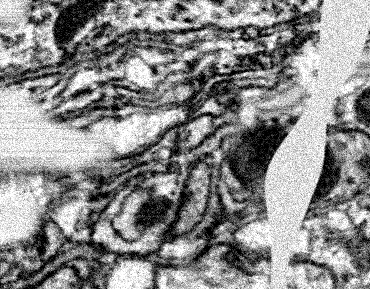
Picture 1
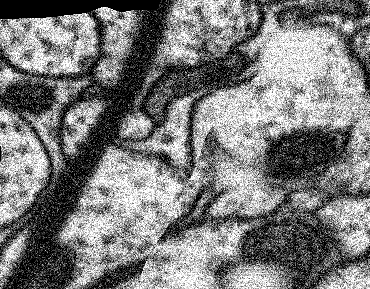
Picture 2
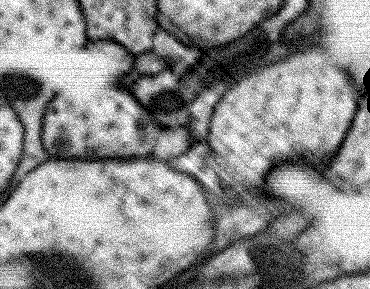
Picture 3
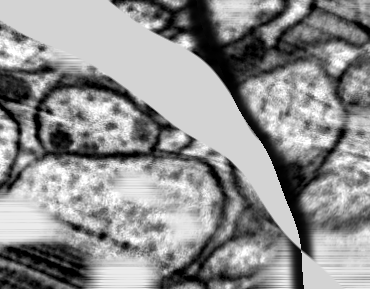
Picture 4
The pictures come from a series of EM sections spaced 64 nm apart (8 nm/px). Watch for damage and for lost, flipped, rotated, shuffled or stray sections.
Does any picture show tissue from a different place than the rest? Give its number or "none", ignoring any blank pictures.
1

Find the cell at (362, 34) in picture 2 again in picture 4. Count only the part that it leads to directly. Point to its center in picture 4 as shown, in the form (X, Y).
(366, 89)

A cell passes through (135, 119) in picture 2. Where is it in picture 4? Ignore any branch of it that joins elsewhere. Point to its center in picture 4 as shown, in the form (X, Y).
(172, 141)

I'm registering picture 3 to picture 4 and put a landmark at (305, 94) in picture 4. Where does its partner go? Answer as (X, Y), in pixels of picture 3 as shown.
(314, 86)

